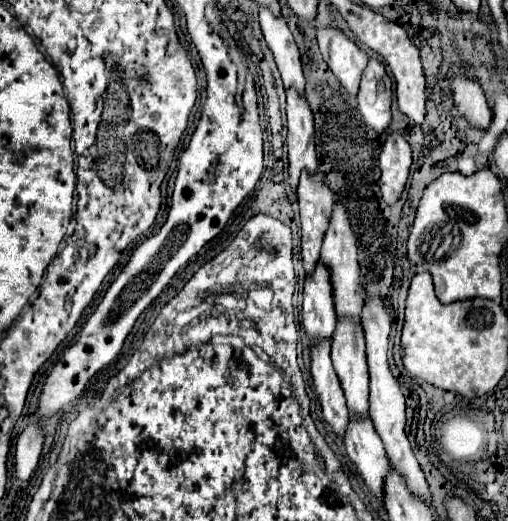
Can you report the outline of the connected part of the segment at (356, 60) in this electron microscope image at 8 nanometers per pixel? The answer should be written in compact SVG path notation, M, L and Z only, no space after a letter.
M333 26L317 28L317 44L331 72L339 78L343 88L355 96L361 74L369 62L367 52Z

